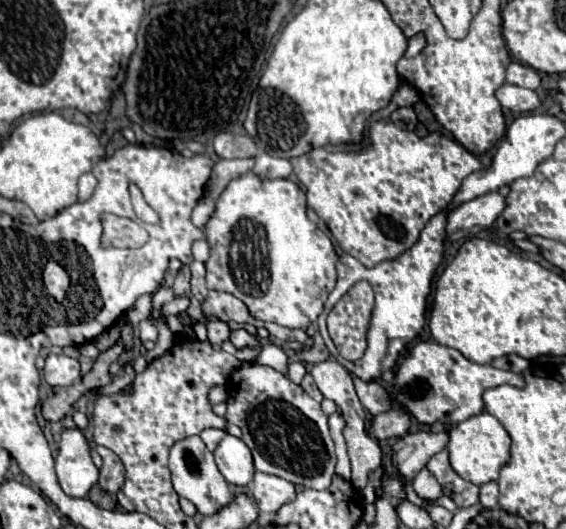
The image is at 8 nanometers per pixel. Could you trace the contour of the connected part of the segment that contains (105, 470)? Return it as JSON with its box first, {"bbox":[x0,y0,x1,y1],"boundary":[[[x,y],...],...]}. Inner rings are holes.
{"bbox":[96,447,124,493],"boundary":[[[96,447],[96,451],[102,457],[102,469],[100,469],[100,487],[108,493],[118,493],[118,489],[124,483],[124,465],[118,459],[118,455],[114,455],[110,449],[106,447]]]}

